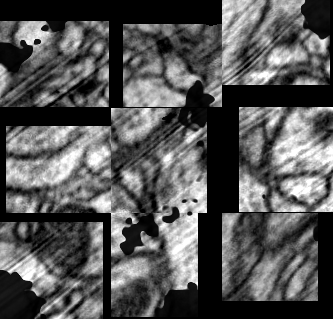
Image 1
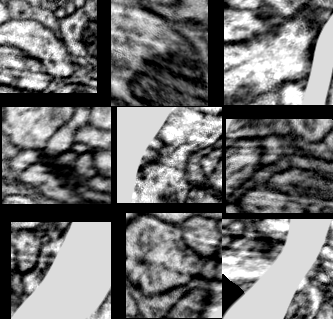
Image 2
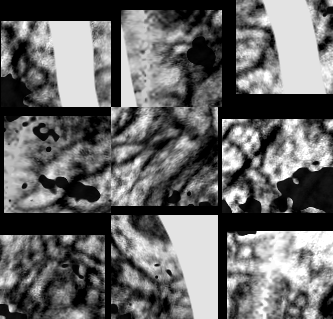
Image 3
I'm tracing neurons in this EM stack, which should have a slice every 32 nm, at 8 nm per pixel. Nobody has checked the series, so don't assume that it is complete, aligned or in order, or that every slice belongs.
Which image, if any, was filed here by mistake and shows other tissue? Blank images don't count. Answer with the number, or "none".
none

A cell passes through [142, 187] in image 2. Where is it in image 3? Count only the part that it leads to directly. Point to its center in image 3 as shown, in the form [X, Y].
[143, 232]

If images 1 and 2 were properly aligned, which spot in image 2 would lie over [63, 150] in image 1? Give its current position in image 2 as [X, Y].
[13, 40]

